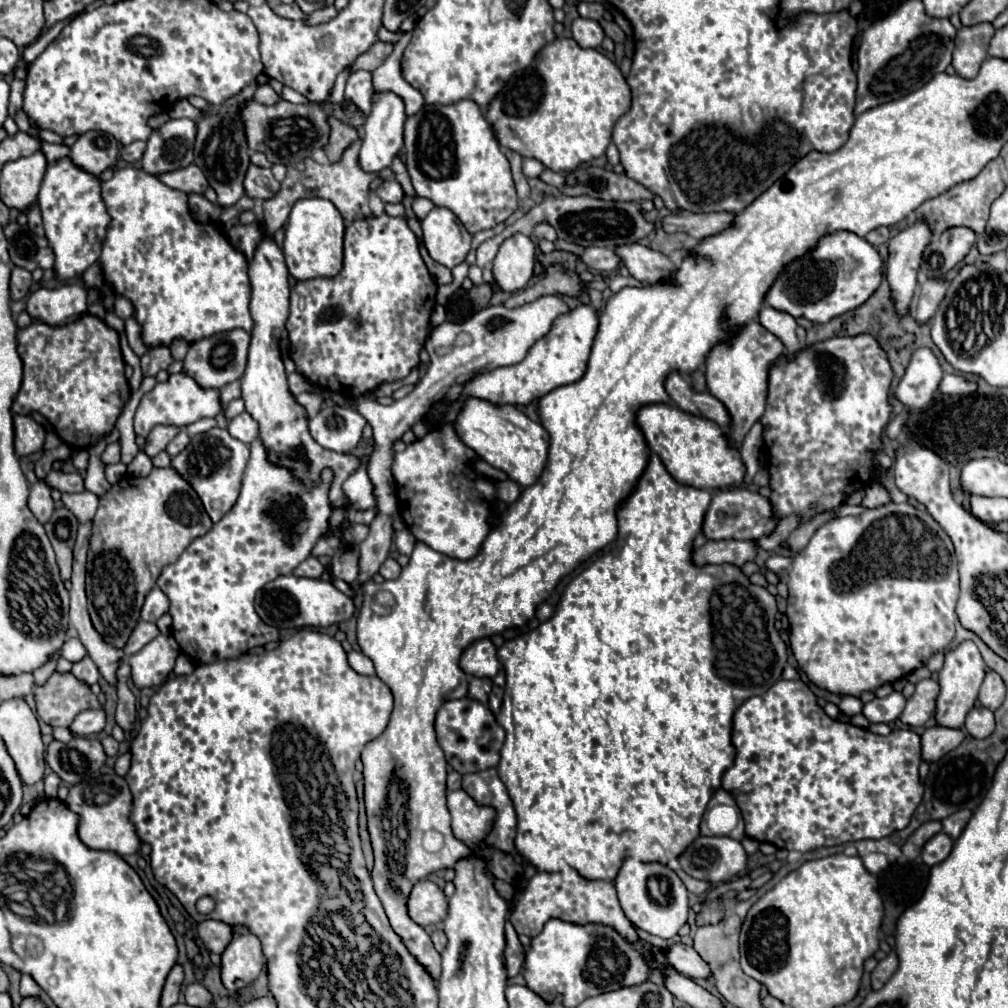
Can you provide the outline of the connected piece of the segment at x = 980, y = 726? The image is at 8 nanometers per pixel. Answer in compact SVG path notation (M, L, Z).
M984 706L972 708L966 716L966 732L974 738L988 738L994 732L994 714Z

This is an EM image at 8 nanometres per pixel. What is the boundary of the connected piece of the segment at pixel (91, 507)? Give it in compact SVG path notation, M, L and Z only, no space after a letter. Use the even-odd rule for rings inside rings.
M85 490L82 493L62 493L61 499L68 510L72 510L76 514L76 518L80 522L92 520L92 516L96 514L96 508L99 505L99 498L95 494Z

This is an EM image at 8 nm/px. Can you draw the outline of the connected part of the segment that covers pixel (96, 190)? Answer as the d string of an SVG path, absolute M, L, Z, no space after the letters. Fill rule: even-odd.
M68 156L50 162L46 168L46 176L38 194L38 206L44 218L46 238L54 250L54 268L60 280L74 278L82 274L90 264L100 258L100 248L106 236L106 228L110 224L110 216L104 208L104 200L100 196L100 178L84 172L84 168L76 168ZM94 230L96 238L88 240L88 232Z

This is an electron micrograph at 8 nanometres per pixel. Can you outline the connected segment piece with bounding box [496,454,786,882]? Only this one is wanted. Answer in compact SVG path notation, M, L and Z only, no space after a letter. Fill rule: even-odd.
M650 454L634 490L618 504L616 548L610 554L598 558L590 568L586 568L568 584L560 604L556 606L556 614L548 622L520 638L506 640L504 646L498 648L498 656L506 670L506 694L502 700L502 710L496 716L498 724L506 730L506 740L500 750L498 774L508 788L518 818L516 850L538 872L558 872L562 866L572 866L576 872L580 872L580 876L584 876L584 880L612 882L620 870L620 864L628 856L662 864L680 856L680 852L684 852L684 848L688 848L688 844L698 838L706 806L714 790L722 786L724 772L734 762L730 732L736 708L748 698L764 694L776 680L780 680L782 668L786 664L786 644L774 628L778 610L776 598L762 586L748 582L746 588L748 578L738 570L738 566L722 564L698 568L690 562L692 540L702 530L702 520L708 504L708 490L676 482L664 468L658 454Z

